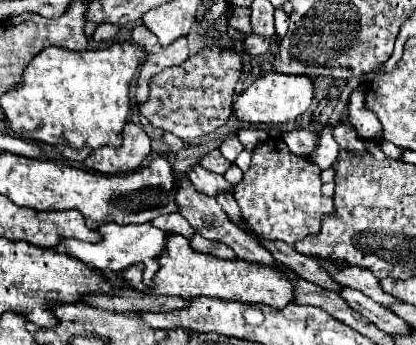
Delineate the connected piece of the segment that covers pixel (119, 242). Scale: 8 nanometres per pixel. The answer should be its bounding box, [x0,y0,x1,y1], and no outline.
[64,222,166,278]

